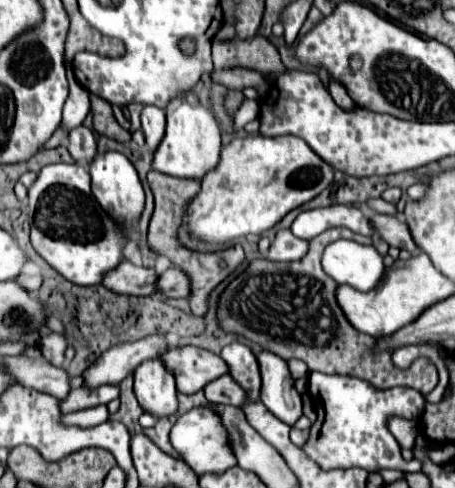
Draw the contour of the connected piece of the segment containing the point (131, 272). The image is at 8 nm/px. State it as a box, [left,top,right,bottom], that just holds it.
[103,261,157,295]

